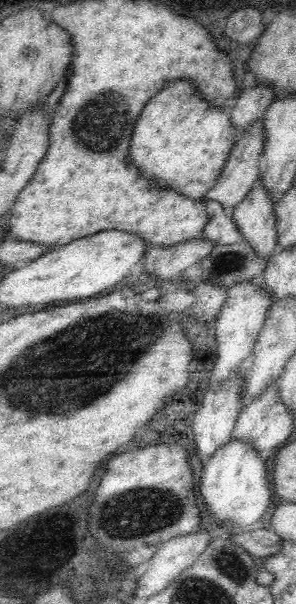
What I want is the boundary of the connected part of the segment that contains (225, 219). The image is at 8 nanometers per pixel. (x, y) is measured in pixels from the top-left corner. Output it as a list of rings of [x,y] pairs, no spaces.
[[[207,199],[204,203],[207,222],[201,237],[209,239],[217,245],[230,245],[243,239],[239,227],[235,225],[230,213],[223,208],[221,203],[213,199]]]

